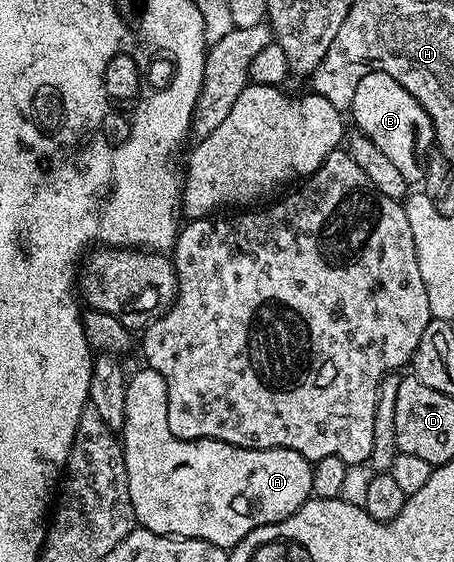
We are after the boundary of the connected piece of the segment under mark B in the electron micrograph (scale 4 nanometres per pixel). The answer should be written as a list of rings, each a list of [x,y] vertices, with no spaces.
[[[380,70],[361,76],[357,92],[353,92],[349,118],[356,122],[358,133],[364,134],[381,153],[388,158],[408,184],[423,181],[427,169],[427,159],[436,145],[435,126],[431,117],[425,112],[422,101],[406,86],[397,84],[393,76]]]

